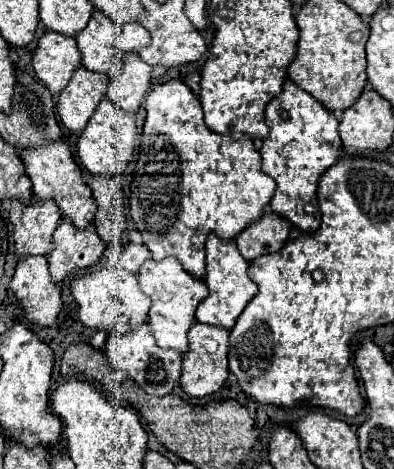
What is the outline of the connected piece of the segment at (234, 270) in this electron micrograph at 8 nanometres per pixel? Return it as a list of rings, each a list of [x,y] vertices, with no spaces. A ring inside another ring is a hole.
[[[210,235],[206,241],[206,285],[210,289],[210,295],[198,305],[196,321],[218,325],[228,331],[236,325],[236,319],[244,311],[248,301],[258,293],[258,285],[248,277],[248,263],[238,253],[238,247],[234,247],[234,241],[222,243],[216,235]]]

